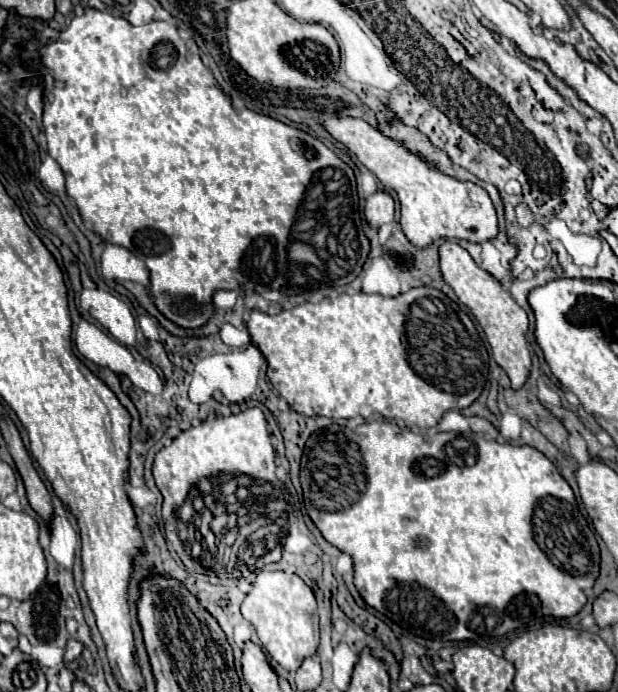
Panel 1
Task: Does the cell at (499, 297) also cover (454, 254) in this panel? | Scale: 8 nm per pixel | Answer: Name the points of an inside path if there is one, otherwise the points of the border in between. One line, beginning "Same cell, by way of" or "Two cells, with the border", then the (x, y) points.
Same cell, by way of (480, 298), (456, 265)

